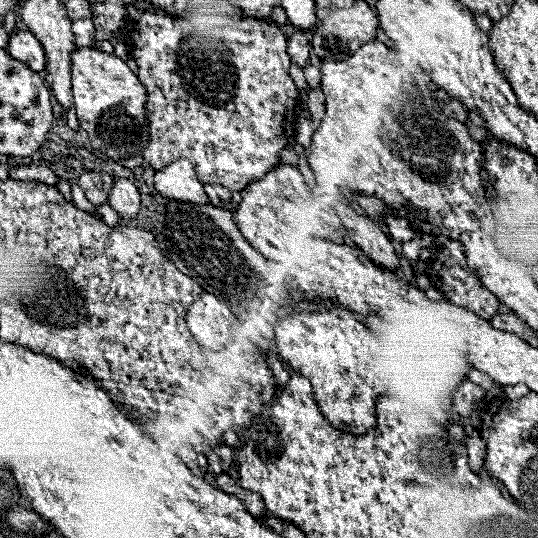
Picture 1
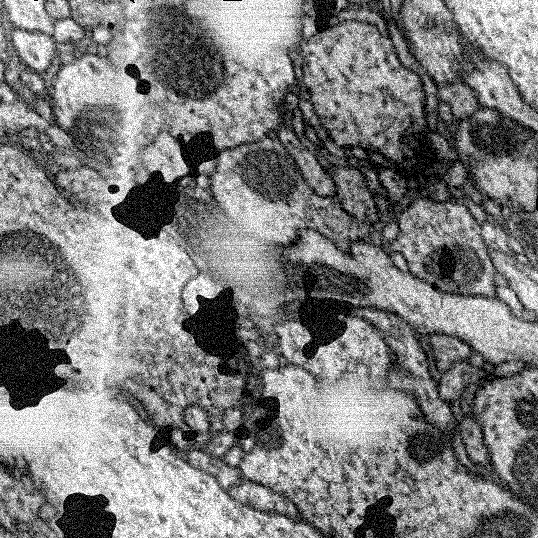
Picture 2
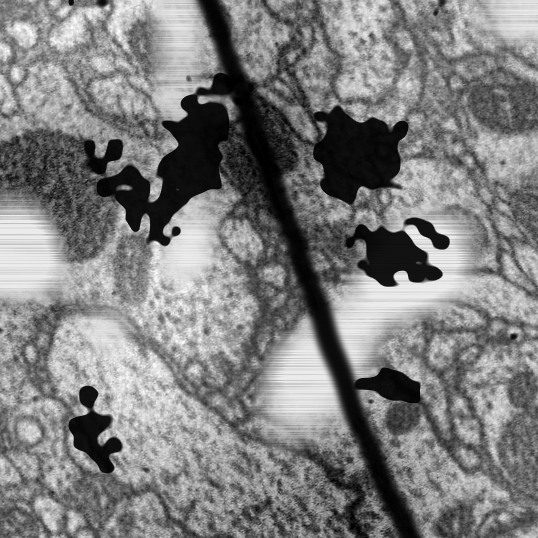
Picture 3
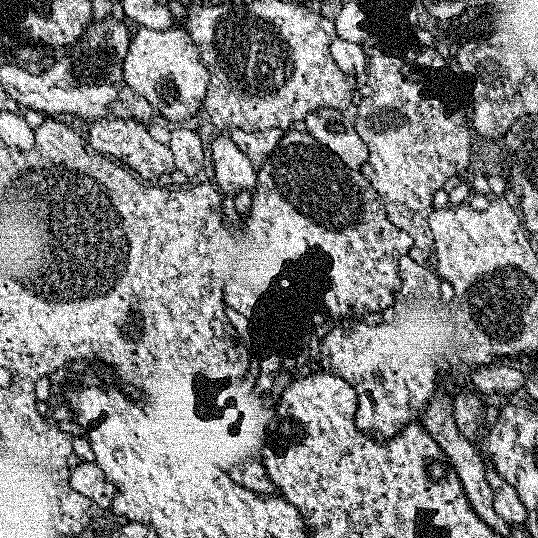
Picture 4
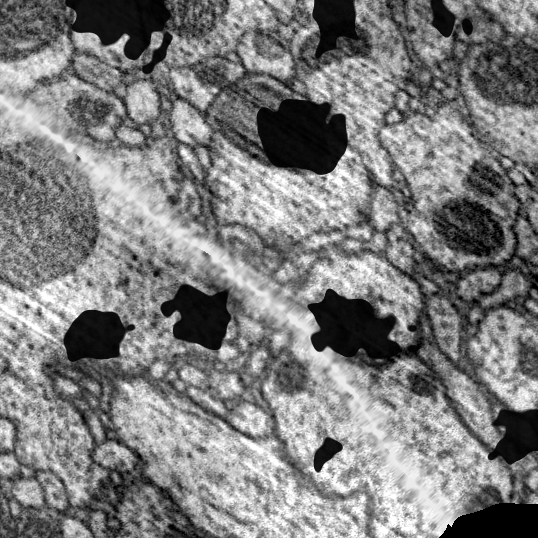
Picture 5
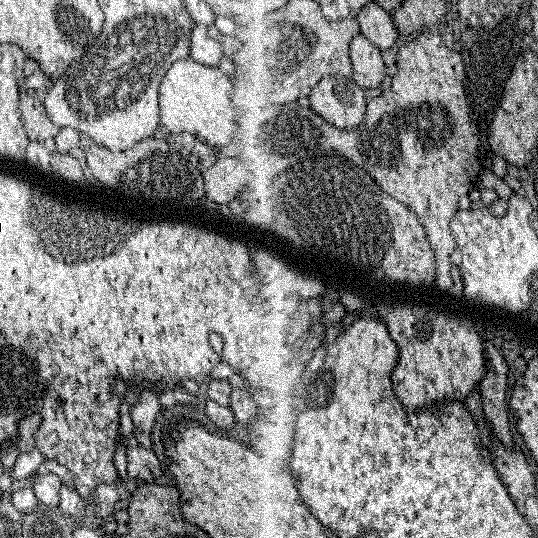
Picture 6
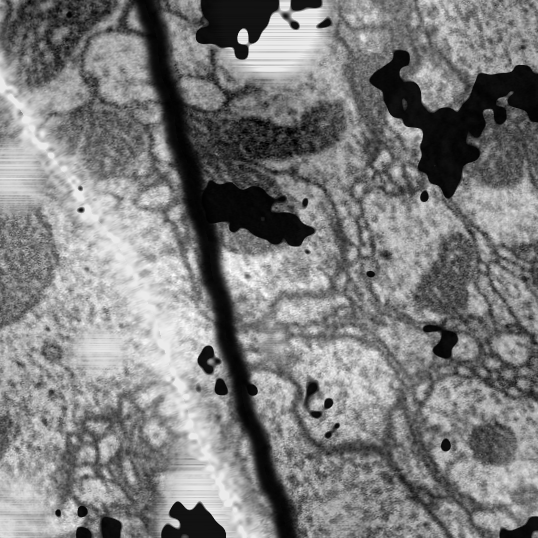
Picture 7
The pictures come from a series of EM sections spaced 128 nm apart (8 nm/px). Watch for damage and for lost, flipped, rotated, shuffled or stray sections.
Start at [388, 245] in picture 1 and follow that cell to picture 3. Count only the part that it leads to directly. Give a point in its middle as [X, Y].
[277, 93]

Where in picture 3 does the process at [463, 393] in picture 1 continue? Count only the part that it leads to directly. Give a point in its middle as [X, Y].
[445, 345]

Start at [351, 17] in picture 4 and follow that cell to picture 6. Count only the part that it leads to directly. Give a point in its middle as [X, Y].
[376, 24]

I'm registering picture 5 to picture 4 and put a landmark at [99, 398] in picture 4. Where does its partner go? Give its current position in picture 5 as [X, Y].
[95, 369]

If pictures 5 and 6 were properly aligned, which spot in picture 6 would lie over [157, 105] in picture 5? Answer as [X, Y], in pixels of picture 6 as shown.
[227, 183]

